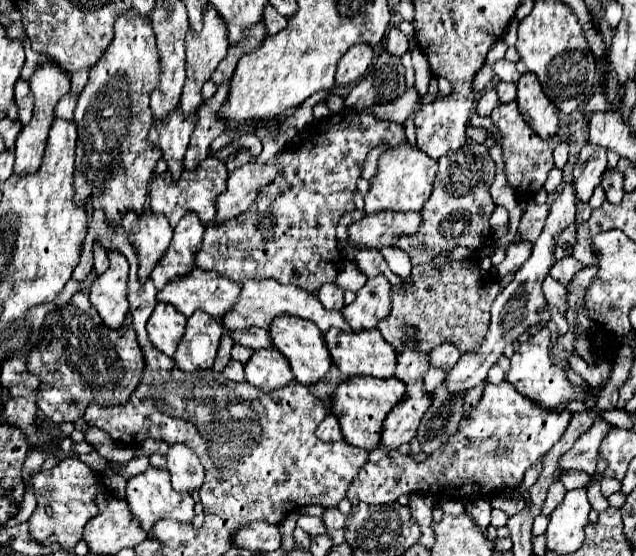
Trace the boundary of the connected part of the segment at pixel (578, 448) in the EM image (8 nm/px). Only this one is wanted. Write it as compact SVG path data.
M596 417L594 425L584 435L580 435L580 439L574 443L574 447L558 459L558 467L562 471L578 469L578 471L586 471L588 475L594 475L600 441L610 433L610 429L612 429L612 425L608 421Z

